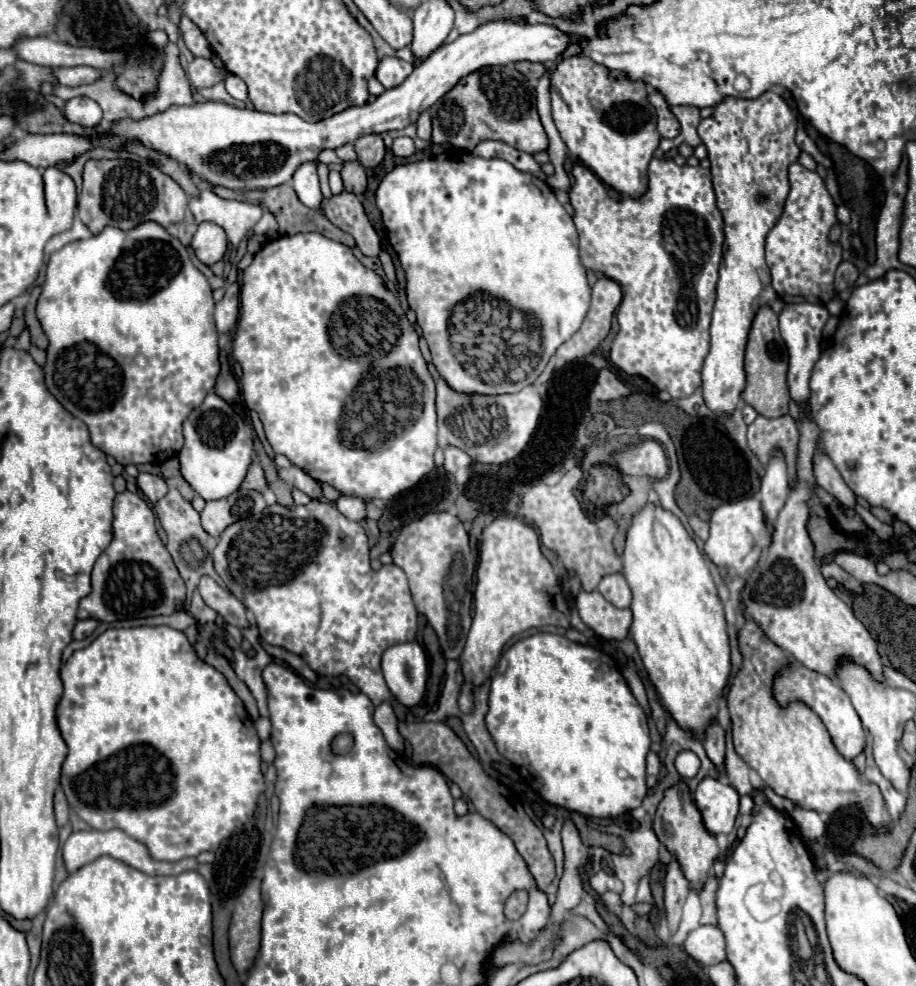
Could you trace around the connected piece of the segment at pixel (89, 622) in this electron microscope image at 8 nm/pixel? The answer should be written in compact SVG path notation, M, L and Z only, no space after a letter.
M84 619L84 621L78 621L76 627L74 627L74 639L84 639L88 637L94 629L96 629L98 621L96 619Z

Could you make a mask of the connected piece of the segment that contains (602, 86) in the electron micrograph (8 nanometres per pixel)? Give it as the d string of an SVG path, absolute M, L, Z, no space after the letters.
M588 57L562 59L550 73L552 117L568 151L616 191L640 197L648 187L646 167L658 147L656 113L646 101L648 87L626 77L610 79L608 69Z

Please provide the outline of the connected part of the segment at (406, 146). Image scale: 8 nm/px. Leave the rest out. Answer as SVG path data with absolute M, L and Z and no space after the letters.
M398 137L398 139L394 139L392 151L398 157L410 157L414 153L414 141L410 137Z

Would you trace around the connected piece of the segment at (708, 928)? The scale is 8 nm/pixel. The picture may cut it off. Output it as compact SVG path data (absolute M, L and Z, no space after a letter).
M700 925L690 931L684 941L684 951L700 965L708 967L726 959L726 939L716 925Z

